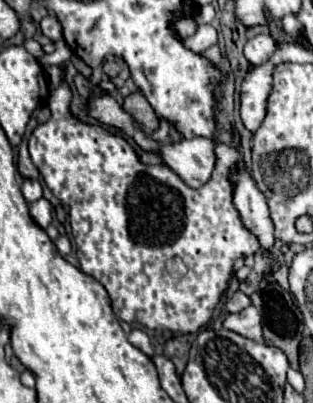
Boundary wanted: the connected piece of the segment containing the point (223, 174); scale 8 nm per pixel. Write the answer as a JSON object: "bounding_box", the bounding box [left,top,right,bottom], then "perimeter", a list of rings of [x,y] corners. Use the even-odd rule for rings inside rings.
{"bounding_box":[28,71,260,333],"perimeter":[[[62,71],[60,87],[56,87],[48,99],[52,117],[32,131],[28,150],[48,189],[52,189],[52,193],[70,207],[68,215],[72,235],[78,245],[80,269],[104,285],[118,319],[126,323],[136,321],[148,329],[196,333],[208,323],[216,303],[226,291],[234,261],[260,249],[258,239],[250,229],[246,229],[246,225],[242,225],[242,217],[238,217],[238,209],[234,209],[234,183],[230,181],[230,169],[242,161],[240,149],[218,135],[218,165],[210,181],[200,189],[190,189],[168,165],[144,165],[124,137],[110,133],[102,125],[90,125],[78,119],[70,111],[70,103],[72,91],[64,81]],[[176,255],[190,267],[188,275],[178,281],[174,281],[164,267],[164,261]]]}

